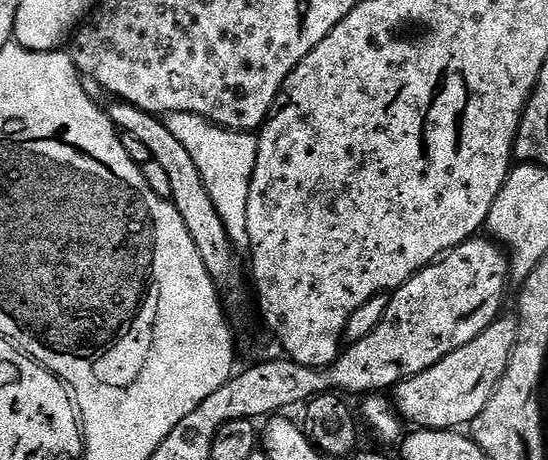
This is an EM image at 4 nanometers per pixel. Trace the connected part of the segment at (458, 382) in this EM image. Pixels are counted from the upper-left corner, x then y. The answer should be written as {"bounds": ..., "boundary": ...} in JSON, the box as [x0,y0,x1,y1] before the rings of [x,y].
{"bounds":[391,315,517,430],"boundary":[[[502,315],[483,331],[467,347],[451,351],[435,367],[427,367],[419,375],[401,381],[391,390],[391,405],[402,422],[418,429],[460,430],[469,425],[494,400],[501,377],[507,371],[507,363],[517,346],[516,316]]]}

